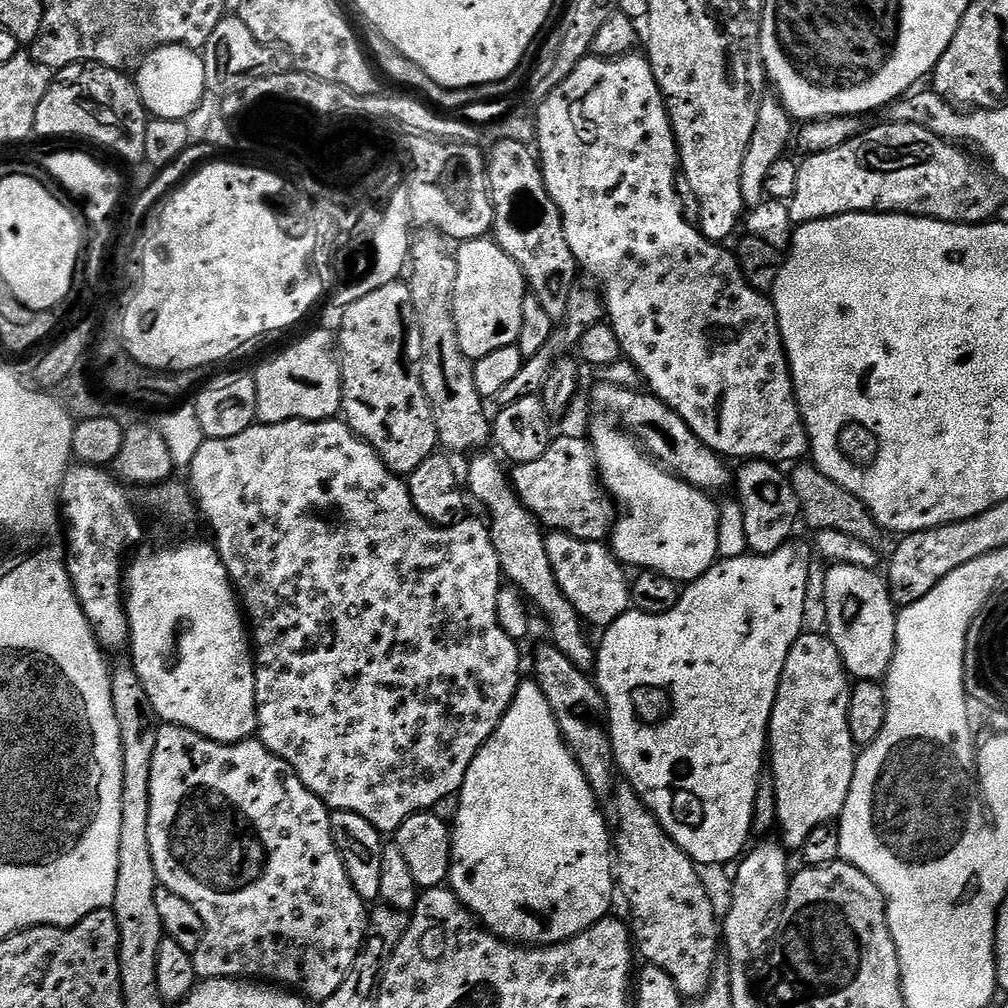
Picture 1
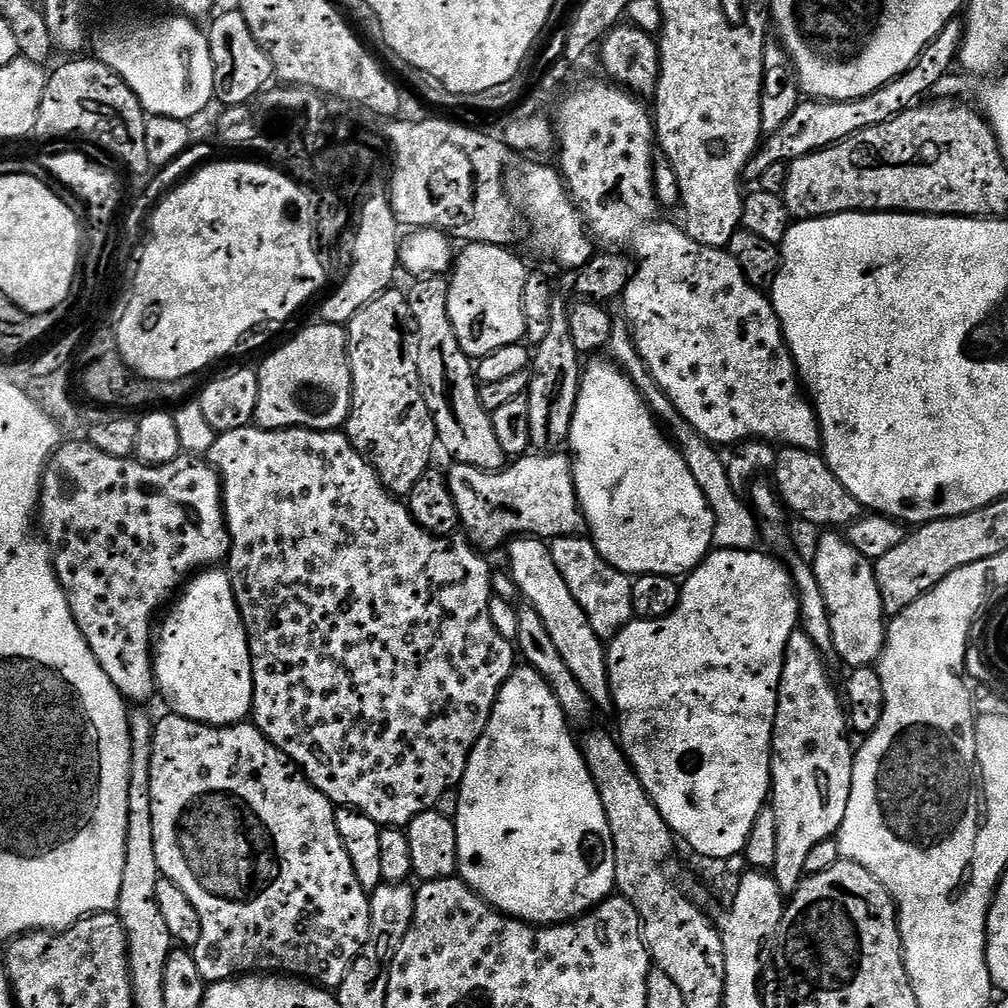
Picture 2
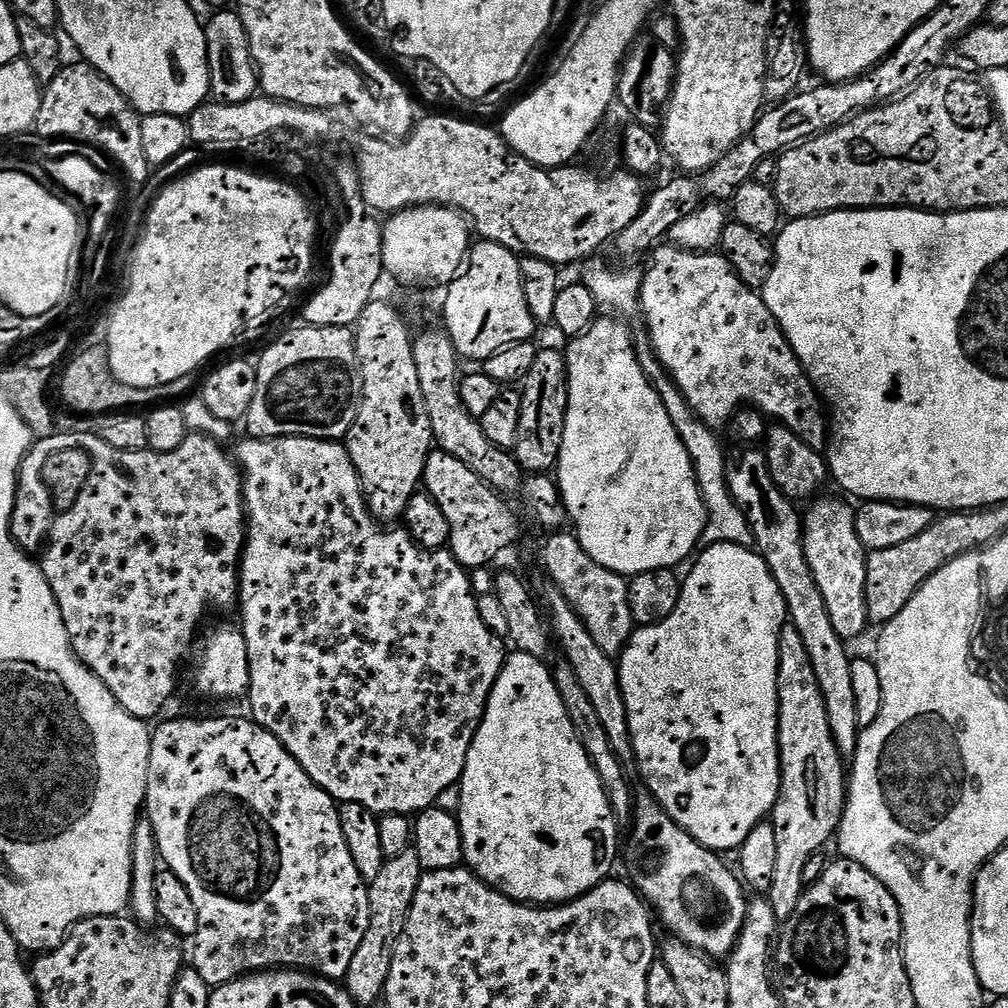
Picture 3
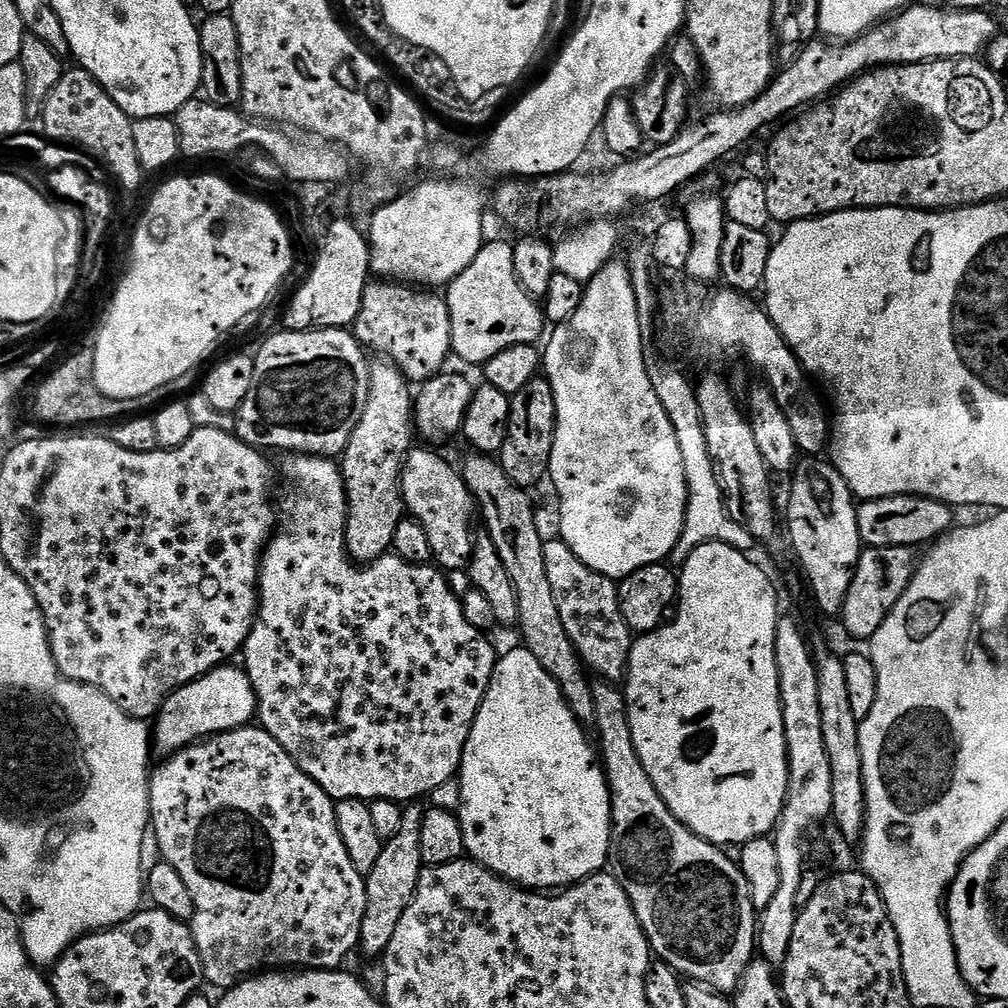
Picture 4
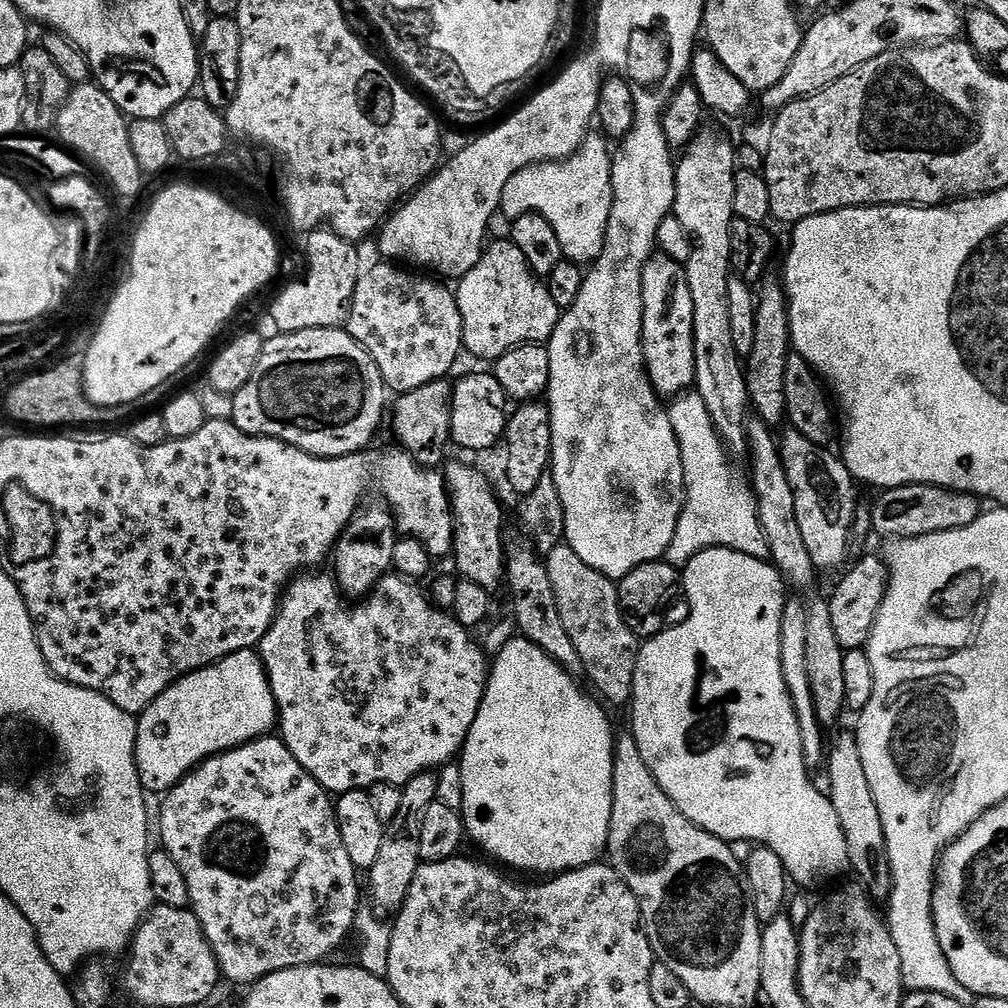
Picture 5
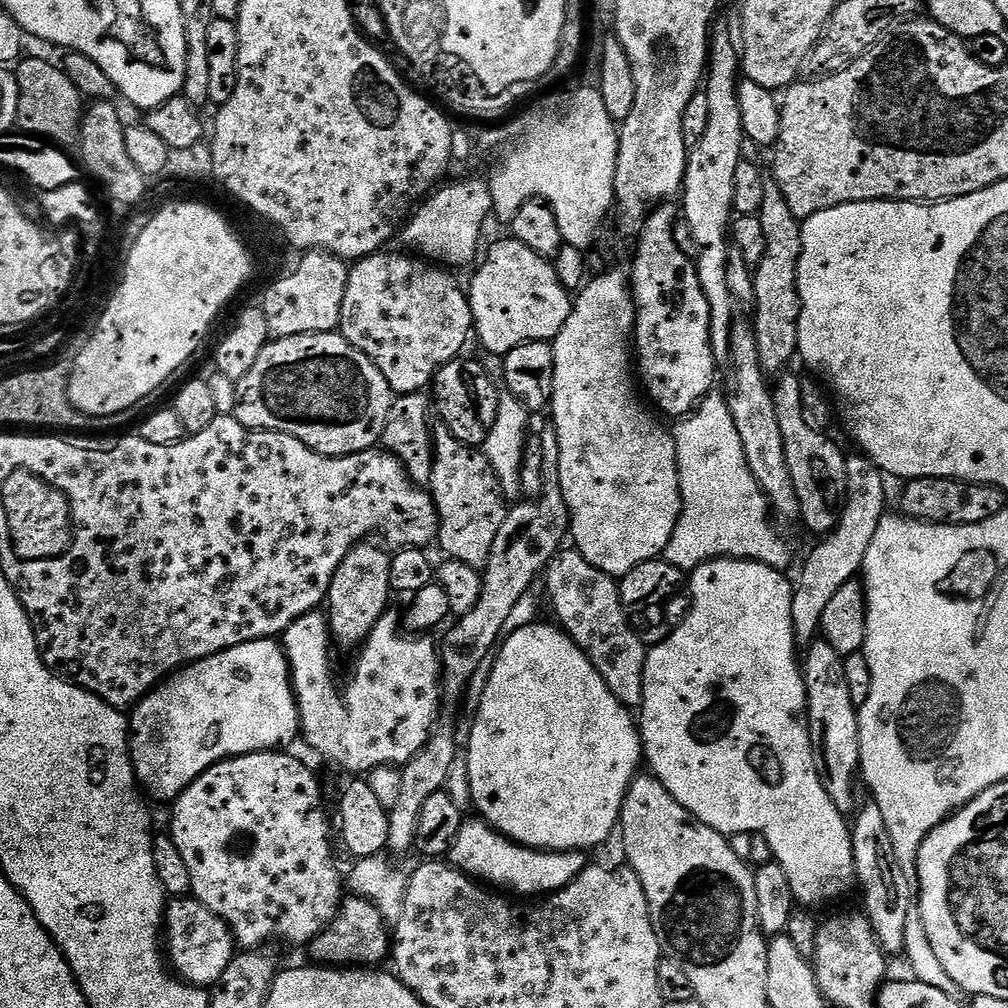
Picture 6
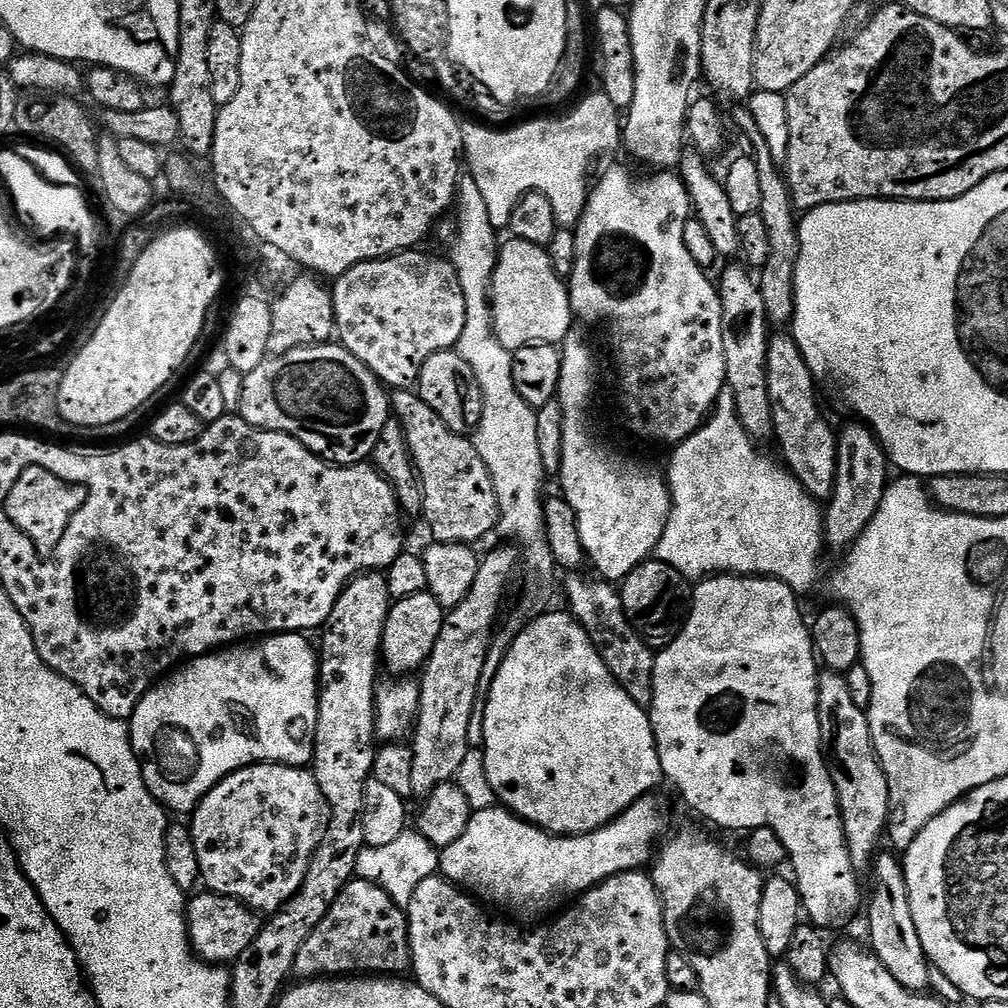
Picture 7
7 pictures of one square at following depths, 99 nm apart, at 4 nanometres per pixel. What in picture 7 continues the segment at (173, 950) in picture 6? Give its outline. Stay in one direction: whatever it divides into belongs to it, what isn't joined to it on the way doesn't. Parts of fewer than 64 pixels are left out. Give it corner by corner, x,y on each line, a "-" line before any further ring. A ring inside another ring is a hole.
207,890
197,891
196,894
197,896
193,900
191,897
186,904
188,943
200,959
217,966
231,965
260,933
261,917
246,907
241,900

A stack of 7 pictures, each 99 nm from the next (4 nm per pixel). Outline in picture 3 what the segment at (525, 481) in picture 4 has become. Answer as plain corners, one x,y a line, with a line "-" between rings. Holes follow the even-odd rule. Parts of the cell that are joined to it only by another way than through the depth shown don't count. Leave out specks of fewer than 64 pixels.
556,348
537,351
534,366
530,366
522,381
522,418
518,420
518,442
514,449
516,461
528,474
548,474
560,463
560,447
564,419
568,409
568,358

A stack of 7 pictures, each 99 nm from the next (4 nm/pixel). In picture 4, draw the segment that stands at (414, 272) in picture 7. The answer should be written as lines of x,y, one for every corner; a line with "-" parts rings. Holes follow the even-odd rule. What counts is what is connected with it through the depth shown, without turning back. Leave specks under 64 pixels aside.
403,282
369,283
354,325
354,335
361,345
385,352
388,355
385,357
397,364
412,382
440,375
445,371
448,356
450,360
453,355
448,301
443,295
435,296
432,292
435,291
421,290

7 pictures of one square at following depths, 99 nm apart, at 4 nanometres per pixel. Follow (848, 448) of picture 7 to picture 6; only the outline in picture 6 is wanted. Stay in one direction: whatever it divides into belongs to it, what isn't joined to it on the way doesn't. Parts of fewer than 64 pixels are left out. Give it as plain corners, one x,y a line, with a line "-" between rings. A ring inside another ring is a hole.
863,454
849,455
845,459
846,494
844,509
840,511
840,520
836,529
829,532
812,548
812,553
804,560
804,573
795,577
792,590
792,625
797,645
807,646
817,639
822,614
838,594
839,588
846,582
857,579
861,575
866,558
866,550
870,550
870,542
878,531
878,522
886,514
884,508
888,504
888,492
884,489
885,473
873,460

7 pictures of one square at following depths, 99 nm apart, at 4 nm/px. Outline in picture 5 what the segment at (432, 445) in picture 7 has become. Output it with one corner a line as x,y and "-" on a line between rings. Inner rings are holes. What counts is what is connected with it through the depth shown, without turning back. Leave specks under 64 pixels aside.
450,464
443,469
443,473
448,482
448,494
452,497
452,514
456,518
455,571
465,580
496,590
506,580
504,508
500,505
491,482
478,469
467,468
464,464

